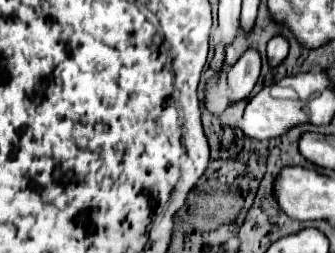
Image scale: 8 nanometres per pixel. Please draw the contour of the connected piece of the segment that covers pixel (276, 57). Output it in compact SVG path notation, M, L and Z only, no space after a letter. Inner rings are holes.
M274 36L270 42L268 42L268 64L270 68L276 68L284 62L286 54L288 54L288 42L282 38L282 36Z

